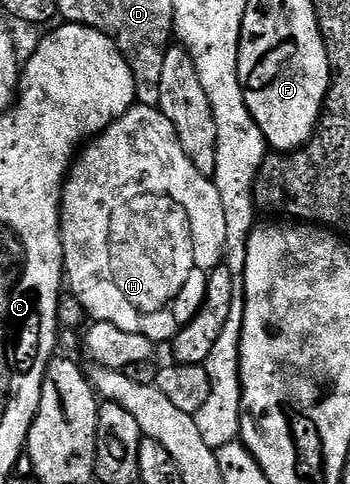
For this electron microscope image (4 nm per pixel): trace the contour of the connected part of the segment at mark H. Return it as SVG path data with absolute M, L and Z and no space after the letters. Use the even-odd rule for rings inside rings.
M154 104L132 105L128 113L116 117L108 129L86 142L64 180L59 198L59 239L63 245L66 284L69 289L71 285L72 295L91 319L113 323L121 331L145 335L156 343L170 342L179 334L179 328L203 304L203 261L207 267L216 264L215 256L223 245L223 237L223 208L214 180L193 167L177 139L173 123ZM93 243L113 243L129 249L127 253L115 253L117 259L111 253L107 275L113 285L95 279L105 275L95 273L103 269L93 267Z

